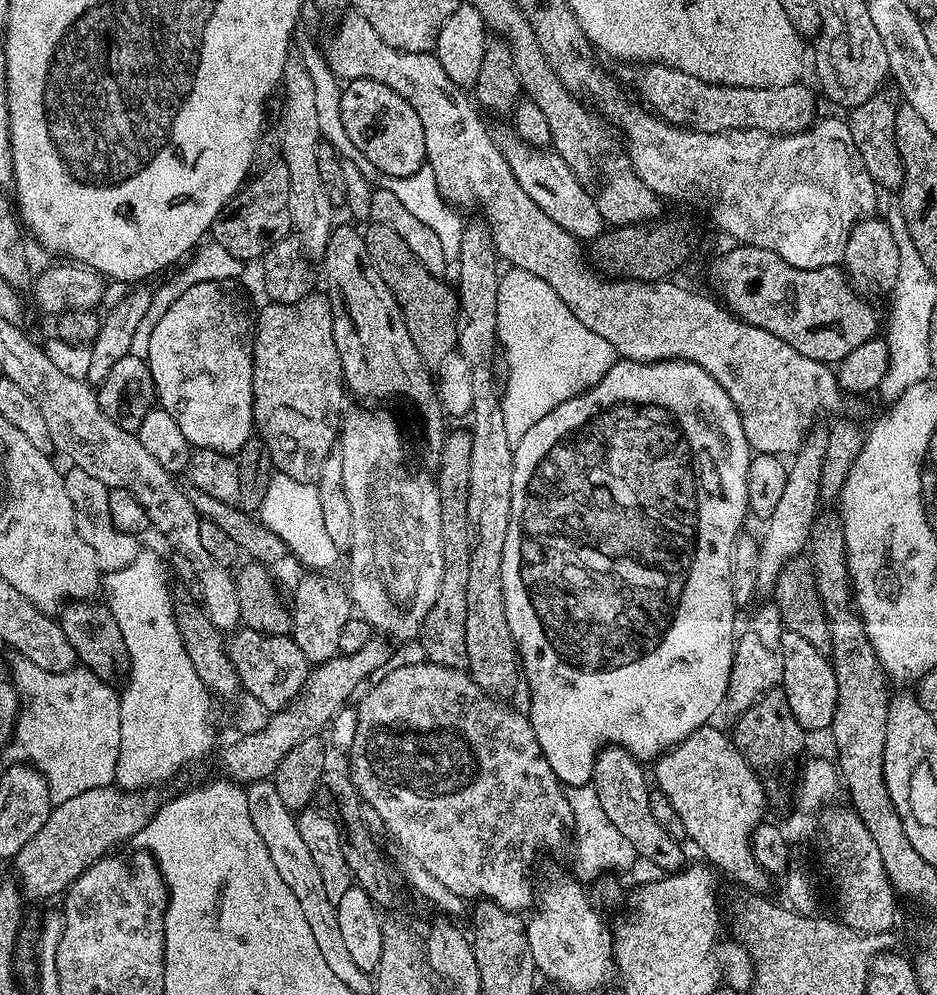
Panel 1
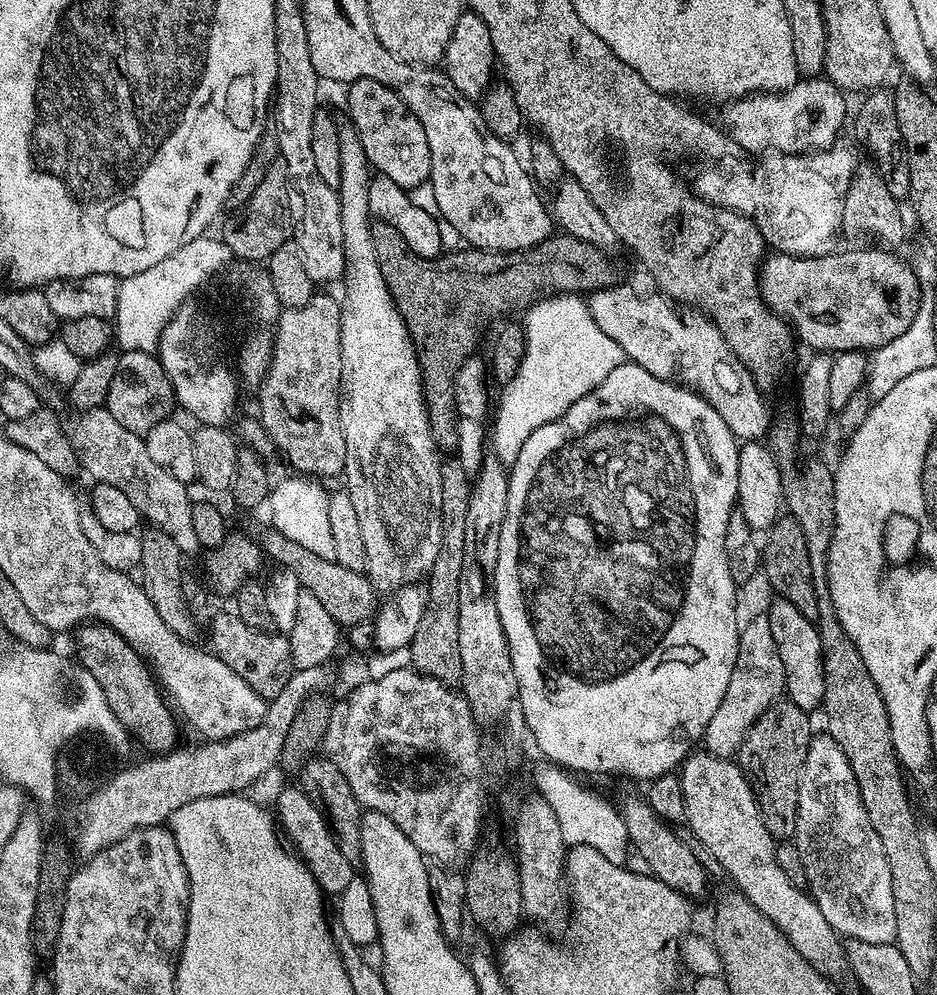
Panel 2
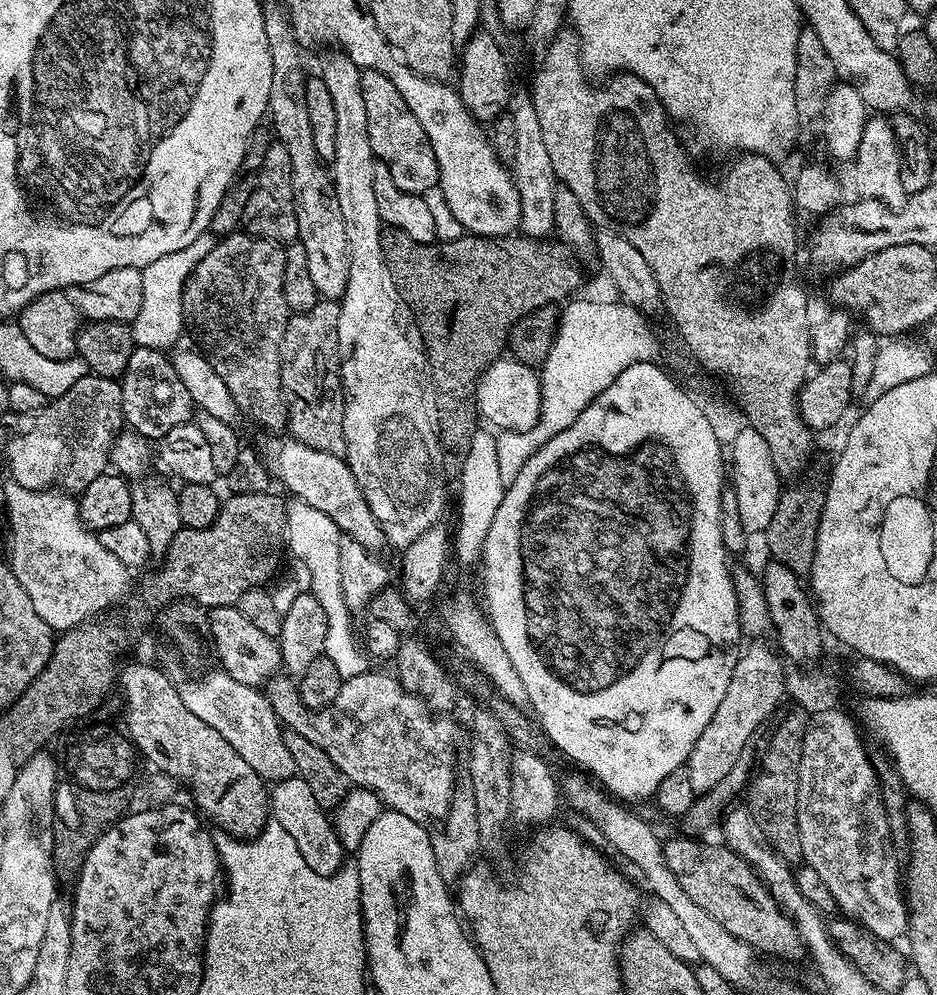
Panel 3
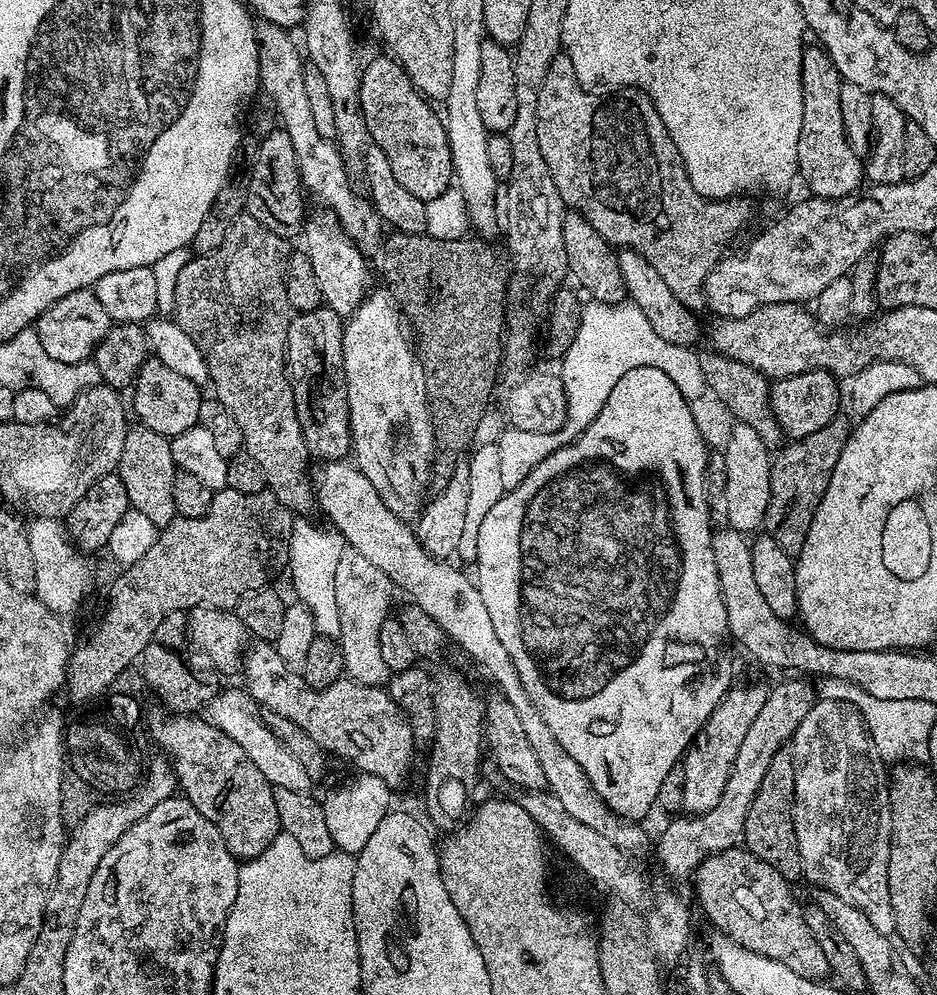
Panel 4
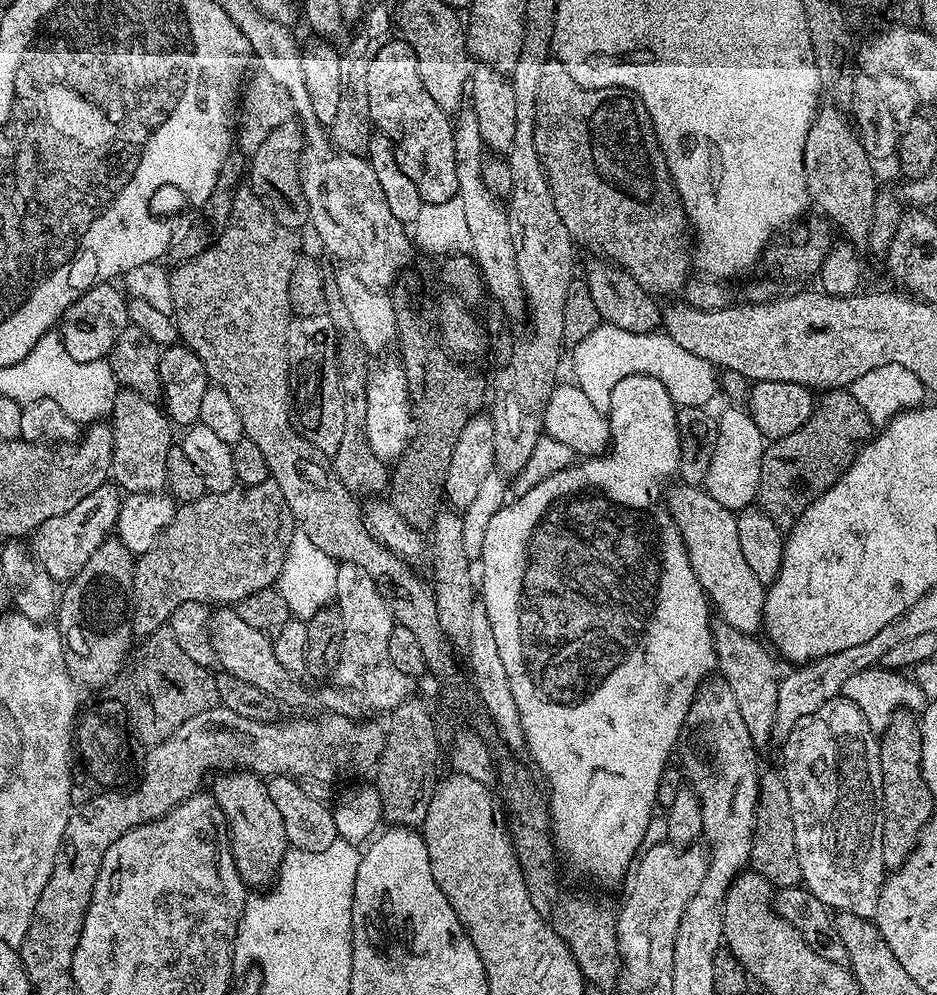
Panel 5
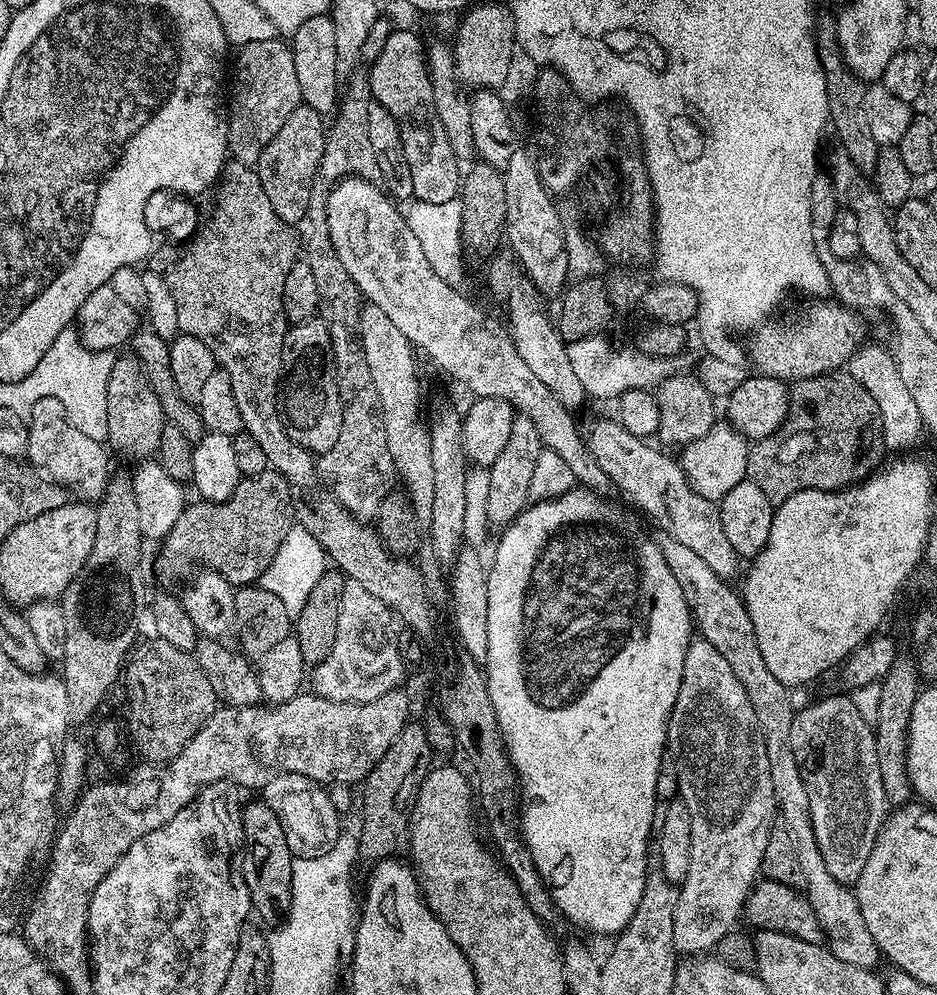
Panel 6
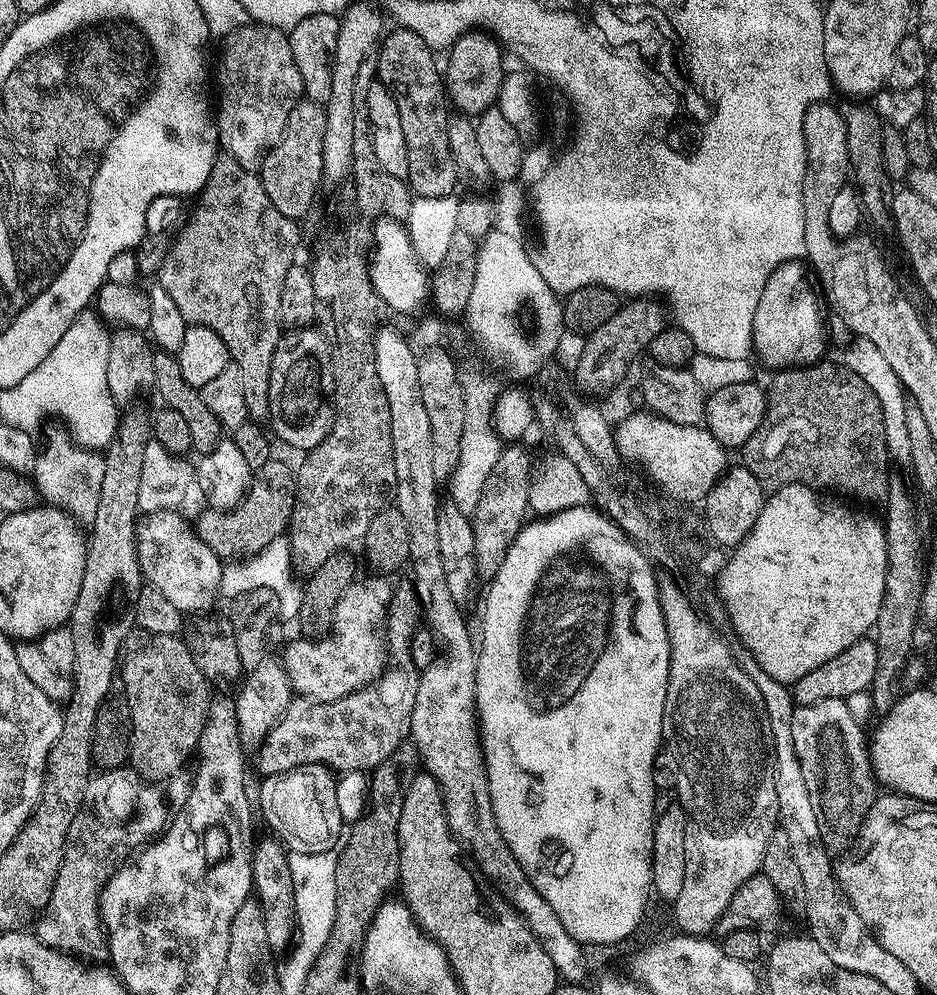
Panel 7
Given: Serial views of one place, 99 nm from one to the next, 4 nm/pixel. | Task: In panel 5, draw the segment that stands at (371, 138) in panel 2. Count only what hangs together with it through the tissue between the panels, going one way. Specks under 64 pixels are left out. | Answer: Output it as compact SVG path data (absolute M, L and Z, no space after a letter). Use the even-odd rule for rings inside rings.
M399 38L388 40L370 65L370 118L375 131L390 138L402 174L418 186L425 204L456 199L458 166L454 162L453 121L426 94L422 74L418 74L418 58Z

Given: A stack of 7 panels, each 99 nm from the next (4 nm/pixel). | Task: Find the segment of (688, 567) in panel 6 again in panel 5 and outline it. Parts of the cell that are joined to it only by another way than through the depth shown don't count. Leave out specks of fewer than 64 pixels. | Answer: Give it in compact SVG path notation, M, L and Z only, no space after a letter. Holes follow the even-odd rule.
M723 622L712 629L719 675L728 683L730 690L734 690L734 698L738 698L738 710L742 710L742 719L746 722L746 730L750 730L750 738L757 746L764 746L768 739L773 739L776 731L778 686L782 676L776 673L777 657L756 640L755 635L742 633Z

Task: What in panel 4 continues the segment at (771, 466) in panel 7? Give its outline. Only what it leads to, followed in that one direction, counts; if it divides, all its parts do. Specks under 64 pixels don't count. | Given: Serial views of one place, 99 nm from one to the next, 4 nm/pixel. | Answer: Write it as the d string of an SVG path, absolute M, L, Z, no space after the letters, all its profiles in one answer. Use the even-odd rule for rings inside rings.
M837 418L822 426L822 430L806 434L806 438L785 443L771 457L770 502L766 506L762 528L790 557L800 554L800 543L806 538L806 530L810 530L810 522L818 510L818 502L826 494L826 486L830 486L834 466L838 466L849 431L850 424Z

